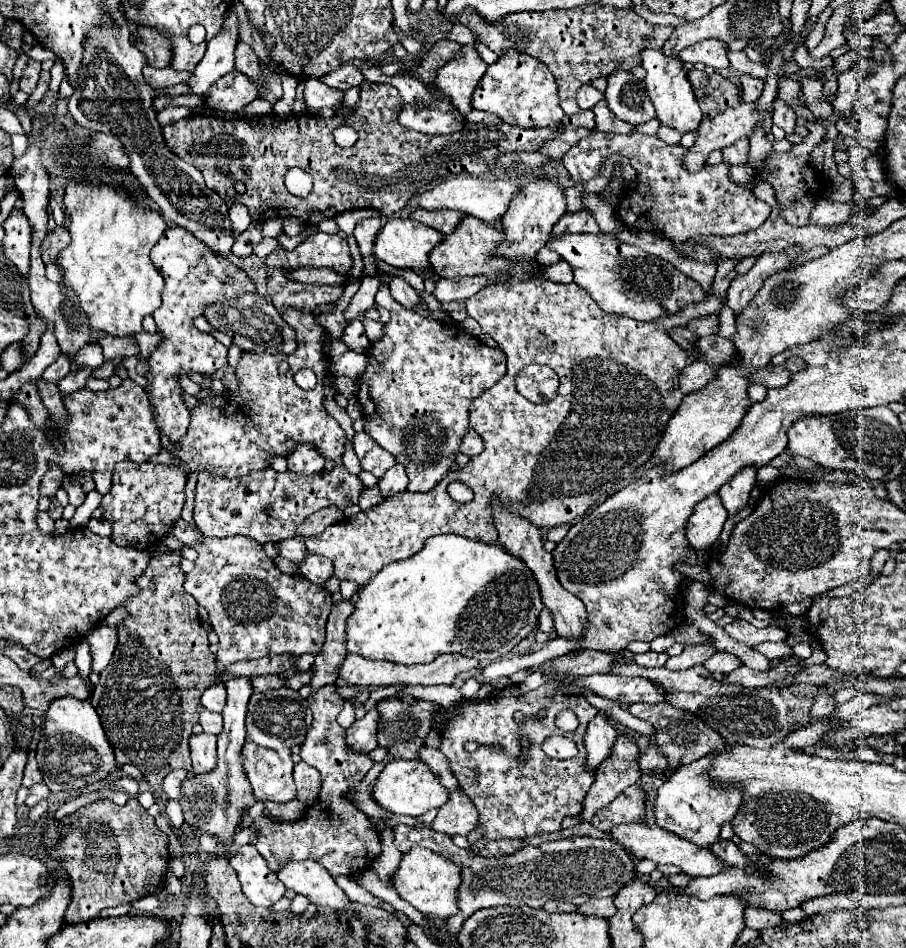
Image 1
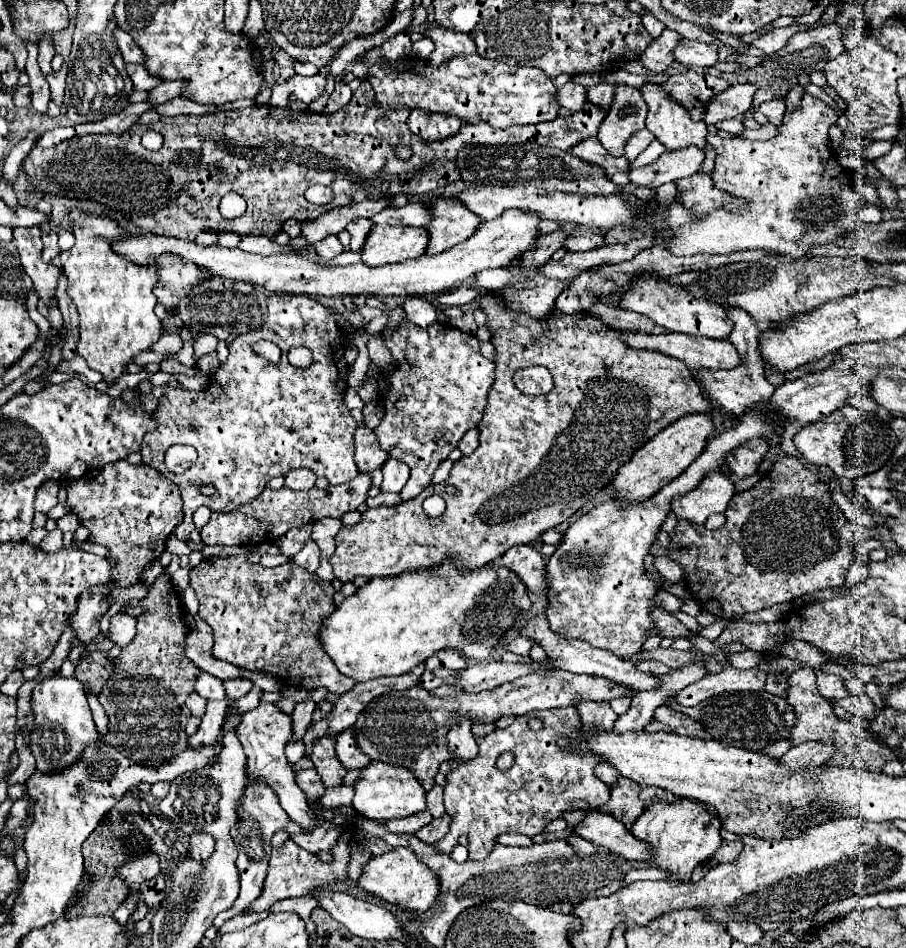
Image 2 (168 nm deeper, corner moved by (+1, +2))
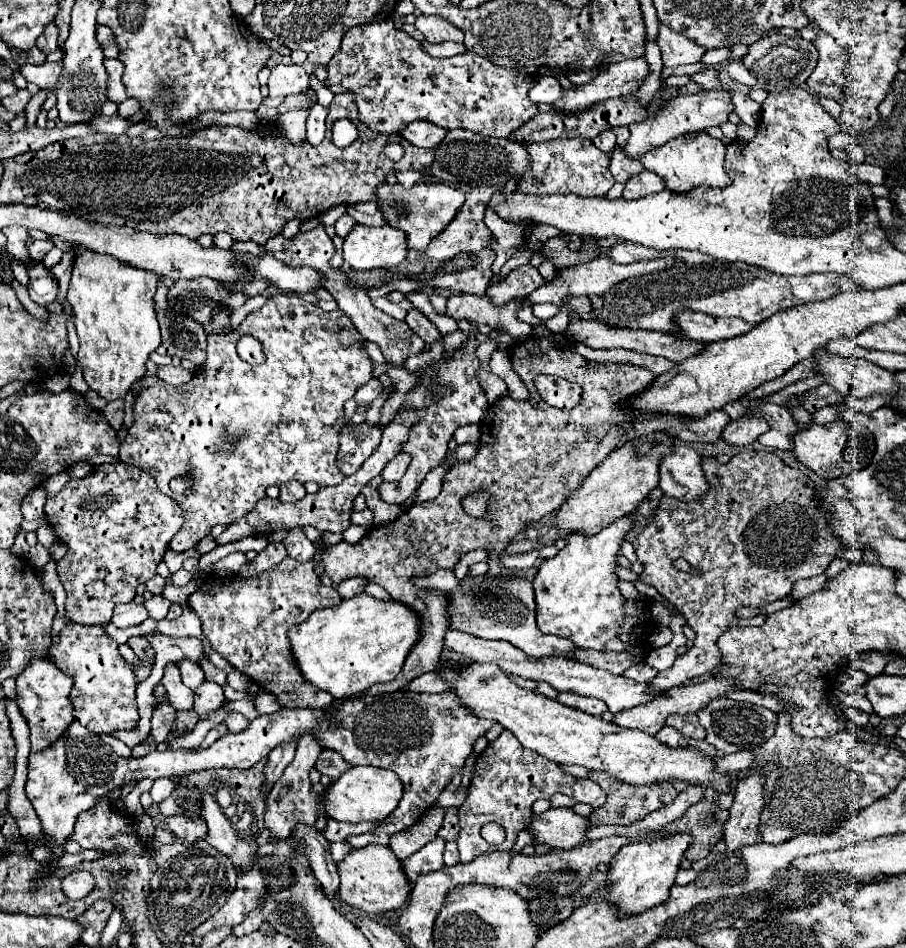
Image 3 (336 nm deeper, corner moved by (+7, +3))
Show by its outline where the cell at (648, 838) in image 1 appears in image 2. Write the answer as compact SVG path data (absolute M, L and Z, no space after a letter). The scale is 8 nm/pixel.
M591 810L587 818L573 830L585 840L609 848L631 862L647 862L651 858L651 848L647 846L647 842L633 838L631 830L627 830L627 826L623 826L623 822L619 822L617 818L611 818L611 814Z

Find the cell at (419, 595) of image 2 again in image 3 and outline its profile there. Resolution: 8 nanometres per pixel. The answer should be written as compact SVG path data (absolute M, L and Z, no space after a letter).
M361 593L355 595L353 599L341 601L341 605L337 607L319 609L311 613L307 621L291 627L287 637L291 643L293 661L299 667L305 681L309 681L321 691L331 693L335 699L347 699L361 695L371 685L393 681L399 675L409 649L419 639L419 617L399 601L393 599L381 601L367 593Z

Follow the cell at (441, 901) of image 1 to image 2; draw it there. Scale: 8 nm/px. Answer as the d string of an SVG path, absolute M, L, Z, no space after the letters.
M395 848L387 854L373 856L365 866L363 876L357 884L389 904L397 904L401 908L409 908L417 912L427 912L429 906L433 906L433 902L437 902L439 898L437 874L429 866L419 862L419 858L411 848Z

